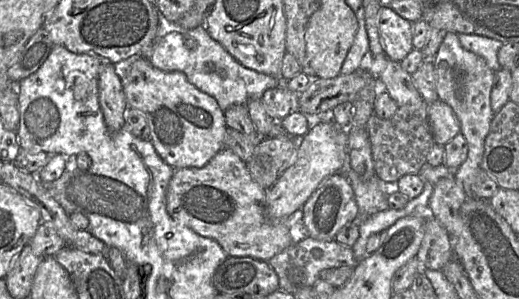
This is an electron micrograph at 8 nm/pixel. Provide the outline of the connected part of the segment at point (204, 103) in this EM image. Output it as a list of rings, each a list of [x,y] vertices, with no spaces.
[[[142,55],[131,62],[121,62],[119,68],[128,108],[140,110],[146,116],[150,140],[173,169],[201,168],[225,147],[224,111],[214,97],[190,83],[185,73],[160,70]]]

